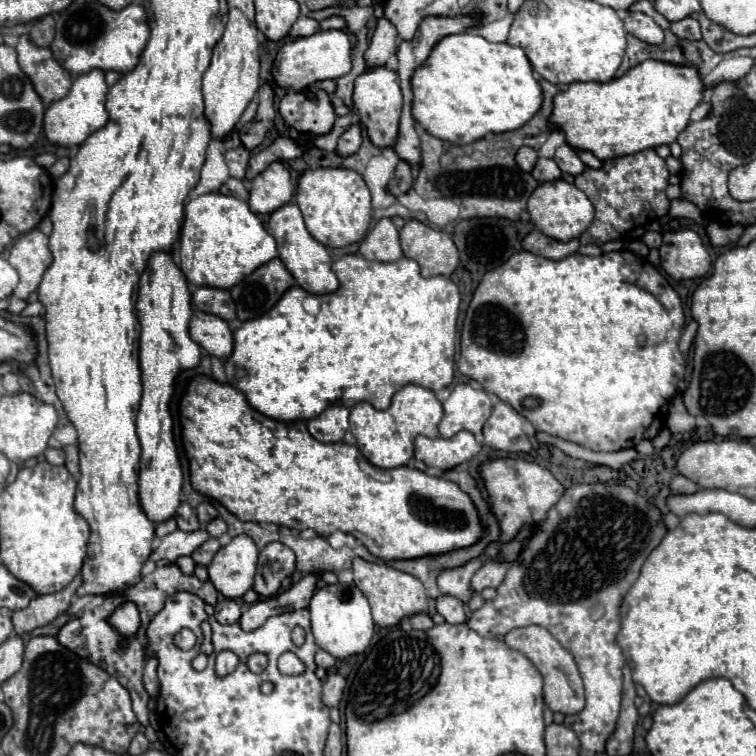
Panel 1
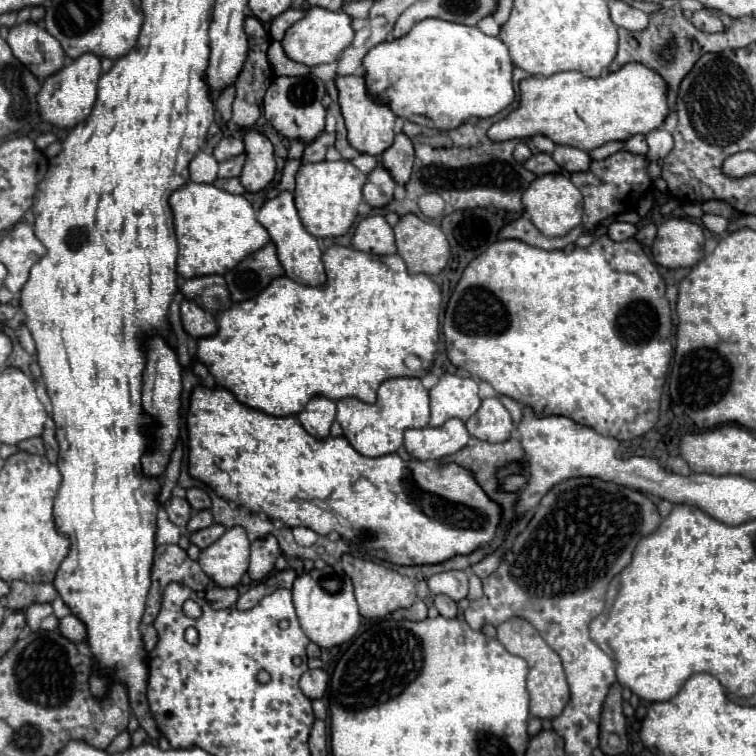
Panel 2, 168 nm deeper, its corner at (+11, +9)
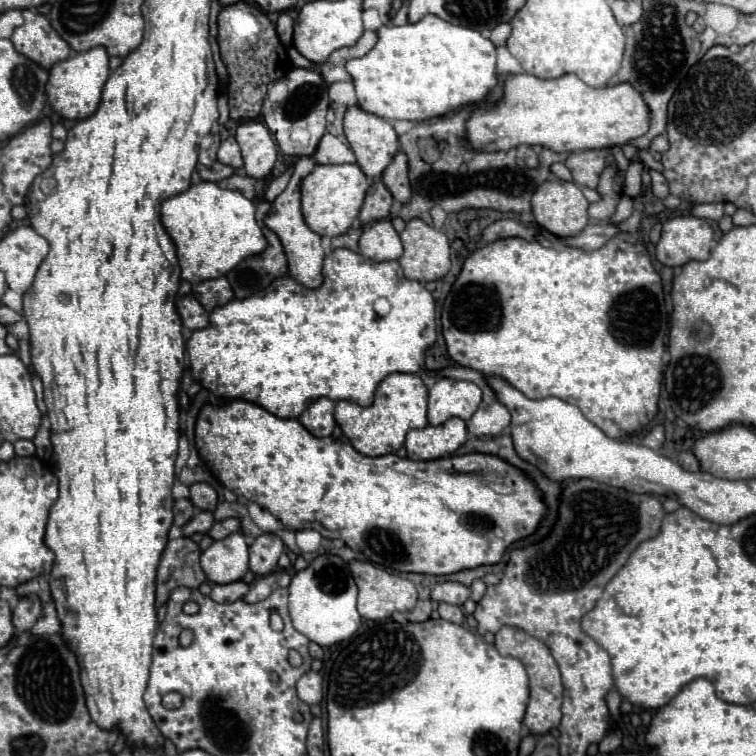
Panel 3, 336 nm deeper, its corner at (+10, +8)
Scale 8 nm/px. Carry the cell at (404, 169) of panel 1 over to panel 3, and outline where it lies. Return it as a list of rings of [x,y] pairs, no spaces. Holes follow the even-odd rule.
[[[376,179],[370,185],[370,189],[366,193],[366,199],[364,199],[364,205],[360,209],[362,225],[378,221],[378,219],[386,219],[390,215],[392,201],[394,201],[392,193],[386,189],[386,185],[380,179]]]

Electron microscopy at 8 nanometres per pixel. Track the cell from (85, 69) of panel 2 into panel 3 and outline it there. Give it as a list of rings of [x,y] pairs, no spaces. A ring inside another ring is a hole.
[[[94,47],[90,51],[82,51],[76,53],[72,57],[68,57],[66,61],[56,63],[50,69],[50,79],[46,83],[46,95],[48,95],[48,105],[54,113],[62,115],[64,119],[86,119],[90,117],[100,103],[100,93],[102,87],[108,79],[108,53],[104,47]]]

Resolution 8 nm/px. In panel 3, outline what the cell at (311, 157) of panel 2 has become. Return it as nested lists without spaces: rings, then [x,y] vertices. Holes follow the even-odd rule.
[[[300,157],[294,165],[294,173],[290,177],[288,187],[272,201],[270,213],[264,217],[264,223],[268,229],[272,229],[278,239],[282,241],[282,247],[286,251],[288,259],[288,275],[296,279],[304,287],[320,287],[322,285],[322,261],[324,261],[324,249],[320,245],[320,235],[308,229],[304,223],[302,211],[300,211],[300,183],[302,179],[316,167],[312,157]]]

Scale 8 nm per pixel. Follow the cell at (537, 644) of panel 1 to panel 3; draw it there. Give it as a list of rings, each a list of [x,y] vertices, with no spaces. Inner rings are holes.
[[[502,627],[496,633],[496,649],[502,655],[510,655],[516,657],[524,663],[528,677],[530,677],[530,703],[526,709],[526,717],[524,717],[524,725],[530,729],[530,733],[534,735],[542,735],[548,733],[550,729],[560,725],[562,713],[560,713],[560,705],[562,705],[562,681],[560,681],[560,669],[550,653],[550,649],[540,641],[534,639],[532,635],[528,635],[526,631],[518,629],[518,627]]]

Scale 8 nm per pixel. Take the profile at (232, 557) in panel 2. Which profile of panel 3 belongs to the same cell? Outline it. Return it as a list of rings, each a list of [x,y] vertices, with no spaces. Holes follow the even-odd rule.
[[[242,531],[214,541],[202,553],[202,571],[212,583],[234,583],[248,571],[248,543]]]

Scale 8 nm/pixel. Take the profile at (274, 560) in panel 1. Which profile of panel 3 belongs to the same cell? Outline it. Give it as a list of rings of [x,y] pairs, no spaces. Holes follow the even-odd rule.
[[[274,533],[260,535],[250,545],[250,571],[256,575],[268,575],[276,569],[278,557],[284,551],[284,543]]]

